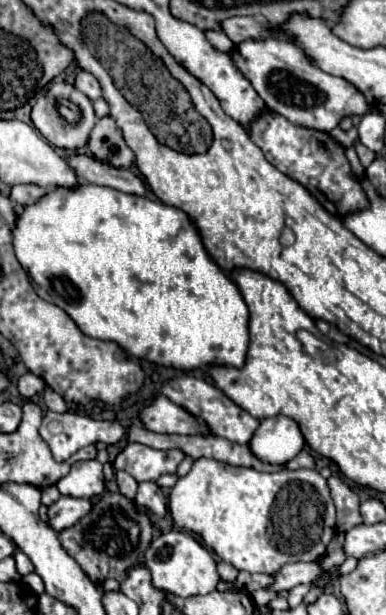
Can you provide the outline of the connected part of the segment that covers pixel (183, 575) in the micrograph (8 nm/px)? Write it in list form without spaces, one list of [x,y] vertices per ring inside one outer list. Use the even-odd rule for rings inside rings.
[[[169,530],[169,532],[159,534],[151,542],[149,550],[145,552],[143,564],[151,572],[153,588],[157,588],[161,592],[171,592],[171,594],[181,596],[181,598],[209,594],[219,584],[217,562],[213,558],[213,554],[205,546],[201,546],[193,536],[179,532],[179,530]]]

